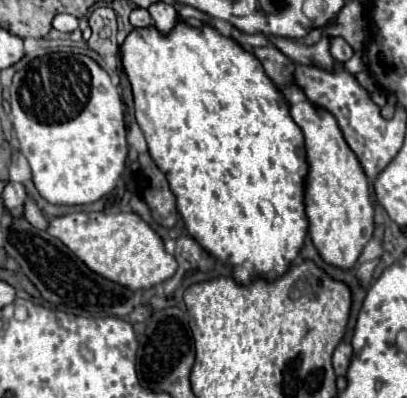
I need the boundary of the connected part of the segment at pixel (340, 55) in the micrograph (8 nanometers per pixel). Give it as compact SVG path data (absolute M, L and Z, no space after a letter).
M330 37L330 55L338 61L338 63L344 63L352 57L352 47L342 39L342 37Z

